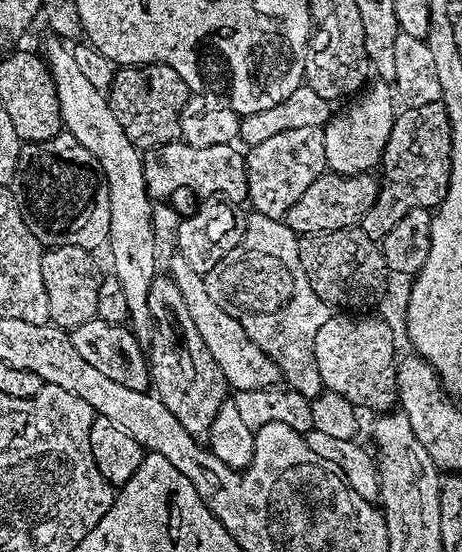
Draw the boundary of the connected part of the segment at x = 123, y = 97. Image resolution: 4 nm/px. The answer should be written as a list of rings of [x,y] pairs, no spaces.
[[[163,63],[119,66],[108,92],[110,112],[116,117],[126,140],[138,149],[153,149],[179,138],[178,119],[187,98],[188,89],[182,78]]]

